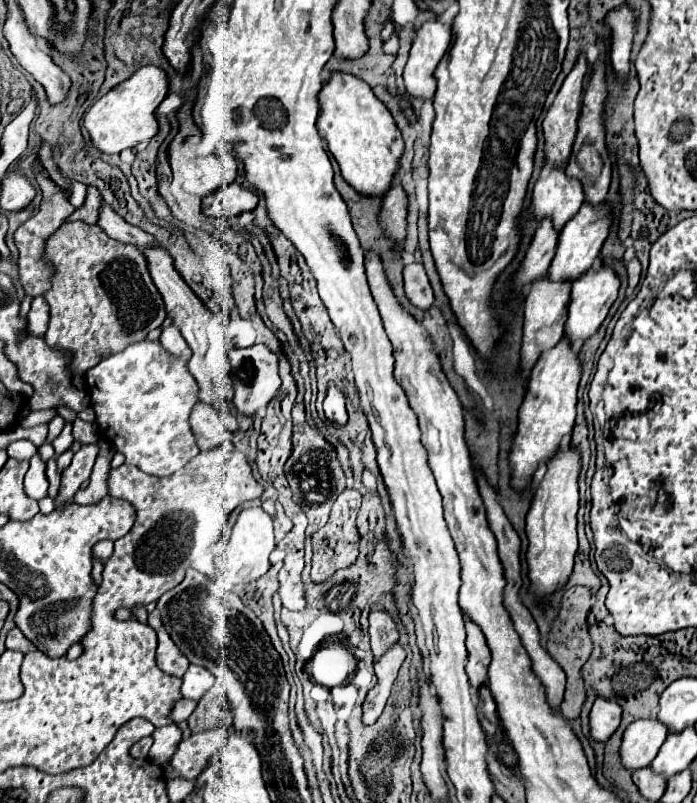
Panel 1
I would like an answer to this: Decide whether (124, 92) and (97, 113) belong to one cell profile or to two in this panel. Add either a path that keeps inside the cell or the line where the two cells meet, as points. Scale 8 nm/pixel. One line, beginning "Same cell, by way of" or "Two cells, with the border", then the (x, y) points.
Same cell, by way of (113, 109)

